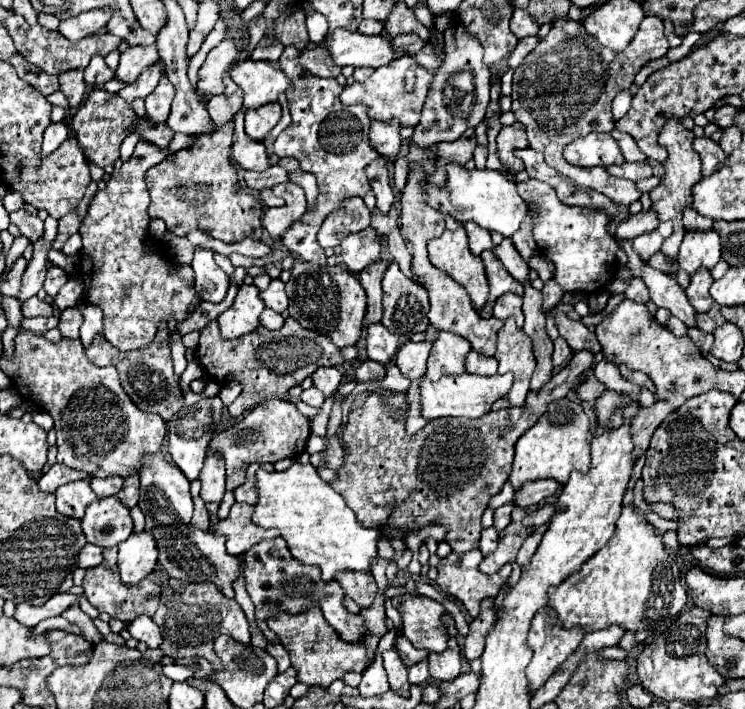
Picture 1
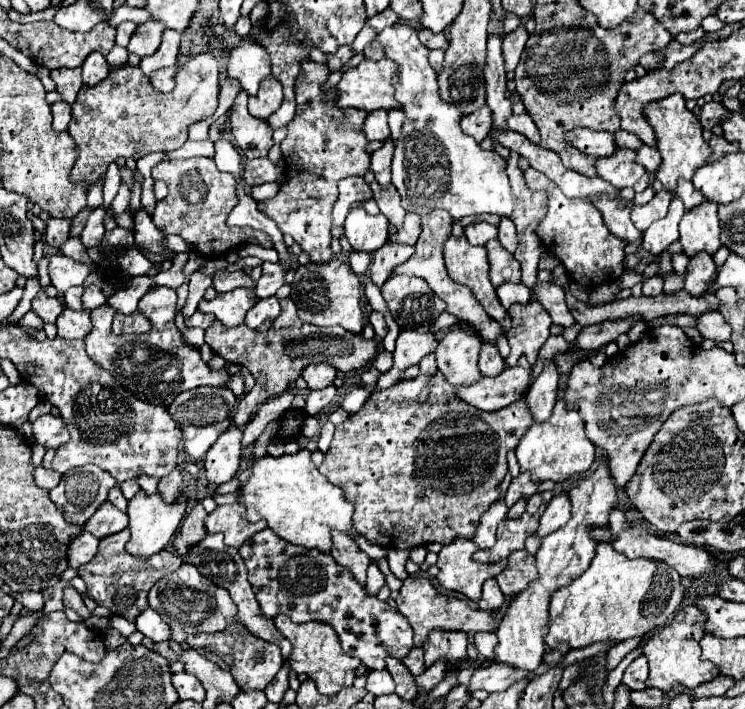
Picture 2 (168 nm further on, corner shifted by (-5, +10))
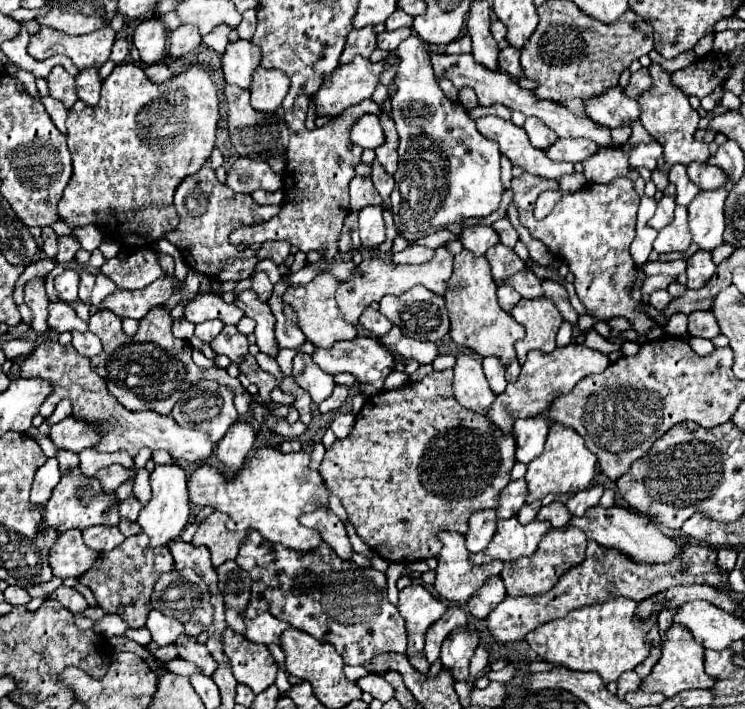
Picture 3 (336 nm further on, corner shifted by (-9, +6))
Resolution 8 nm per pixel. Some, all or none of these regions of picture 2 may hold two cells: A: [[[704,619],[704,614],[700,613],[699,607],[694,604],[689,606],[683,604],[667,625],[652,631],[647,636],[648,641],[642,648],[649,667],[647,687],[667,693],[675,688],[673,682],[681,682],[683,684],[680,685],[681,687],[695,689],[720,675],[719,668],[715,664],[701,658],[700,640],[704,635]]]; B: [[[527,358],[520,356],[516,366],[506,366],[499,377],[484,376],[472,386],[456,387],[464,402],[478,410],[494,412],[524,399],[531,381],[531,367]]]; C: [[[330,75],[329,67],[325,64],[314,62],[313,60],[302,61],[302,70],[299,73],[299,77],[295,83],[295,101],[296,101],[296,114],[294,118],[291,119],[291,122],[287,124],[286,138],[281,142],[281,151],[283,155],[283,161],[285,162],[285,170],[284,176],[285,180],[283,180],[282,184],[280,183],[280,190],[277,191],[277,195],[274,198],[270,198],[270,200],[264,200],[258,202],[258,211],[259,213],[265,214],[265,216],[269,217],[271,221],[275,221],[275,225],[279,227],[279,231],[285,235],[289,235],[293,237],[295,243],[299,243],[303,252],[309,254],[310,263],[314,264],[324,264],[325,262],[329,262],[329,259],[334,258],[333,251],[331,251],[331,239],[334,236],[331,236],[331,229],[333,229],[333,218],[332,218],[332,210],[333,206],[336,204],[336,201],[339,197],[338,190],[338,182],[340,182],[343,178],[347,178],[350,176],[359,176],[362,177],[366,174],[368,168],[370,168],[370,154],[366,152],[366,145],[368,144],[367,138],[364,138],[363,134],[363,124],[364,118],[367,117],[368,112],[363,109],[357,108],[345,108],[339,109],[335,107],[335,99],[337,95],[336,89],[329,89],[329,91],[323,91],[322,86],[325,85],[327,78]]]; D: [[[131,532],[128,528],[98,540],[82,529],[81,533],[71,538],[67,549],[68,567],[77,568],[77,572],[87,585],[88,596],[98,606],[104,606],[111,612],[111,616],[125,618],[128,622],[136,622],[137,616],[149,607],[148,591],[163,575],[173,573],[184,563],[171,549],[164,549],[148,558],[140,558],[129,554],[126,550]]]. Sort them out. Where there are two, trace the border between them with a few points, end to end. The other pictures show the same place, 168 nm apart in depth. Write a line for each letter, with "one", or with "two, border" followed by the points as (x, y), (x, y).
A: one
B: one
C: one
D: two, border (100, 540), (91, 559), (77, 569)

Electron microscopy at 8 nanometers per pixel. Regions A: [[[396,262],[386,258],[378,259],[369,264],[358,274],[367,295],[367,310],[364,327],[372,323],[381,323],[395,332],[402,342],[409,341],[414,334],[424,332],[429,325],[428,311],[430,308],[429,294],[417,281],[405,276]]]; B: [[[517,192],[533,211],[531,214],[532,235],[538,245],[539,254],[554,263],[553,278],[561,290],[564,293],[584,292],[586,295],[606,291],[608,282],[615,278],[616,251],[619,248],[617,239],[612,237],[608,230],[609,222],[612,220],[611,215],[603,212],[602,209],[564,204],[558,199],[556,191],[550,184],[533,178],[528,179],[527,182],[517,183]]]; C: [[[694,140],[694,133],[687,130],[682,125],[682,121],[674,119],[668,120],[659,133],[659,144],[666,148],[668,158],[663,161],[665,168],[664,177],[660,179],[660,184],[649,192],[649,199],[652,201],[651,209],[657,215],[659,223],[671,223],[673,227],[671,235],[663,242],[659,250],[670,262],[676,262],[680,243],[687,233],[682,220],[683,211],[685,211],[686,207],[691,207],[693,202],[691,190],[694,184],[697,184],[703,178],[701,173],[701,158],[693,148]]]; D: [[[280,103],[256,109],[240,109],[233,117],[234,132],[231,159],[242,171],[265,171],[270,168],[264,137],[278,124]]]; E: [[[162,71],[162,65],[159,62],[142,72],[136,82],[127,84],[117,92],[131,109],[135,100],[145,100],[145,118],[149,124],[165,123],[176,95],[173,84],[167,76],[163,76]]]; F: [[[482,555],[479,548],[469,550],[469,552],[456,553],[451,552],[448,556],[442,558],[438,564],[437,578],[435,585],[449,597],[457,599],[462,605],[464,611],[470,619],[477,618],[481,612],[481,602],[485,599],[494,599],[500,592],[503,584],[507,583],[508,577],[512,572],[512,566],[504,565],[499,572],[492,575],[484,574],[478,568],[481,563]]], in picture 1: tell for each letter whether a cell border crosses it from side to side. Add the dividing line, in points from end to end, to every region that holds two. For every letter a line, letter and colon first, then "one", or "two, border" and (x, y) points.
A: two, border (391, 260), (386, 265), (380, 280), (382, 290), (381, 322)
B: one
C: one
D: two, border (246, 109), (244, 112), (244, 131), (251, 139), (262, 142)
E: two, border (162, 74), (159, 82), (145, 99)
F: one

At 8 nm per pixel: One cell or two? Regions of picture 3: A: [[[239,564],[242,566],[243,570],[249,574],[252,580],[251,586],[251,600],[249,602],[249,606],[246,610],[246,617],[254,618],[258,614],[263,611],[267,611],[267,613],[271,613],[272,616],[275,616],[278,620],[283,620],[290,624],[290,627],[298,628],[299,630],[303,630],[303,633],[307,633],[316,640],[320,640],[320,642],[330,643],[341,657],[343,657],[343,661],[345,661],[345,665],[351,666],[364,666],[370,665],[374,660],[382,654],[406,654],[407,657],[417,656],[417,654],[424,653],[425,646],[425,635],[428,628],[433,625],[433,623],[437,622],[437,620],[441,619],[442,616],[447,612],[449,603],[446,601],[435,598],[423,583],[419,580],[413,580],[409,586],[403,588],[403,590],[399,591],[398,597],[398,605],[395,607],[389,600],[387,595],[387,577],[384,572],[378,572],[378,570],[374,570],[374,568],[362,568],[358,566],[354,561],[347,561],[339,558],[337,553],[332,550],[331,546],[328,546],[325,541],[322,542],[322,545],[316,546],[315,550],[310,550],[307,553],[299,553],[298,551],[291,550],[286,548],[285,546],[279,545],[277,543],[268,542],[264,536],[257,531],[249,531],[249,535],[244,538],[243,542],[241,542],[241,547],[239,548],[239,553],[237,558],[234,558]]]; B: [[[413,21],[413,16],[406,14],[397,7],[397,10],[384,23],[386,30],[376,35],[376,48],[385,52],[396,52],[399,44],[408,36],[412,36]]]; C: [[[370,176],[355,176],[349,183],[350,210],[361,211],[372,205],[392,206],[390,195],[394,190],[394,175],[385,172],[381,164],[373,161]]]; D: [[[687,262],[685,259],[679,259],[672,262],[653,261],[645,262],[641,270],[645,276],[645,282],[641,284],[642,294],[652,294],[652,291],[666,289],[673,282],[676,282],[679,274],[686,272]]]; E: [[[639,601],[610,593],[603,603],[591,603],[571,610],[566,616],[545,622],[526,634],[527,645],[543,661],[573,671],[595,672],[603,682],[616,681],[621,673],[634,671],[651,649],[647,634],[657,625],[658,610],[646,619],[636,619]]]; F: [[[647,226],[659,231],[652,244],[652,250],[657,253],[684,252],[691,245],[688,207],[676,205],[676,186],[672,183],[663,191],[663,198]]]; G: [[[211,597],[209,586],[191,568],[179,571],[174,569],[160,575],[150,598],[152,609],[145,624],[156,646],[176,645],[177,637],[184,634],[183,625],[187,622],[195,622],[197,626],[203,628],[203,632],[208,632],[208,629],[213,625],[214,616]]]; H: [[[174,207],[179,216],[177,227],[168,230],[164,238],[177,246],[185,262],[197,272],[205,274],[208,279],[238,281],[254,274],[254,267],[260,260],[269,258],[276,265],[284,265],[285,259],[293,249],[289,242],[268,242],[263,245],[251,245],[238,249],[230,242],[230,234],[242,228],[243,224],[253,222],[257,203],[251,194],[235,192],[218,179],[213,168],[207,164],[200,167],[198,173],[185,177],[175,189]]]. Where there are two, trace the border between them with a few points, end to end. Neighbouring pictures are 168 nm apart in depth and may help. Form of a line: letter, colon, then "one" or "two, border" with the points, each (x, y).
A: two, border (397, 607), (406, 630), (406, 653)
B: two, border (411, 29), (404, 26), (386, 30)
C: two, border (370, 176), (376, 190), (382, 204)
D: two, border (648, 276), (652, 274), (666, 274), (676, 278)
E: one
F: two, border (676, 205), (671, 221), (665, 227), (657, 230)
G: two, border (152, 609), (158, 609), (163, 614), (179, 620), (183, 624)
H: one

